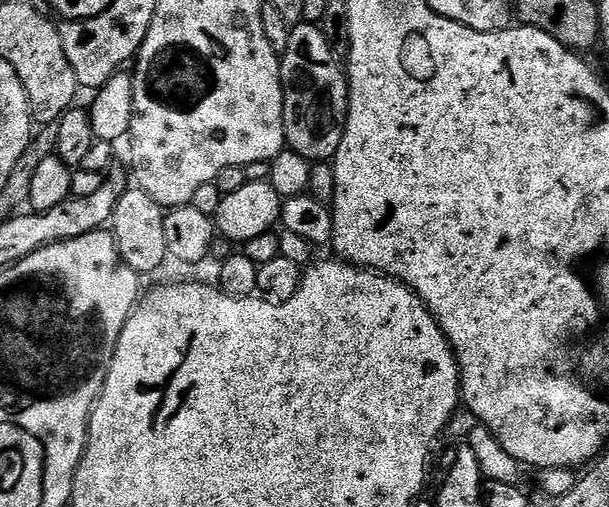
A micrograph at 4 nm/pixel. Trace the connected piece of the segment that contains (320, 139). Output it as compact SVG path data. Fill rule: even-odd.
M305 20L291 26L288 48L280 55L286 144L313 163L329 163L340 148L350 103L350 86L339 55L328 44L321 25Z

